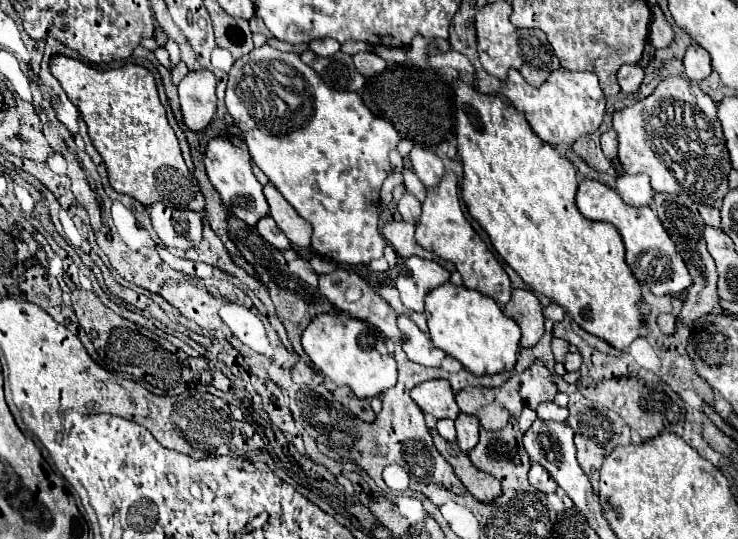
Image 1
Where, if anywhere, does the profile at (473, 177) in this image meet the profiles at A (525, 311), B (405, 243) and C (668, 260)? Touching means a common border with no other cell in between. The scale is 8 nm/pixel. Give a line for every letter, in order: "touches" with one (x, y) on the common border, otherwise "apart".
A: touches (532, 290)
B: apart
C: touches (612, 226)

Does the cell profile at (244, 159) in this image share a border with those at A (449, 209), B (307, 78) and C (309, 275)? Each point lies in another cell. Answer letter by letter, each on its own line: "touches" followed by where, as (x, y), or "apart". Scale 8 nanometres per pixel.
A: apart
B: touches (248, 150)
C: apart

